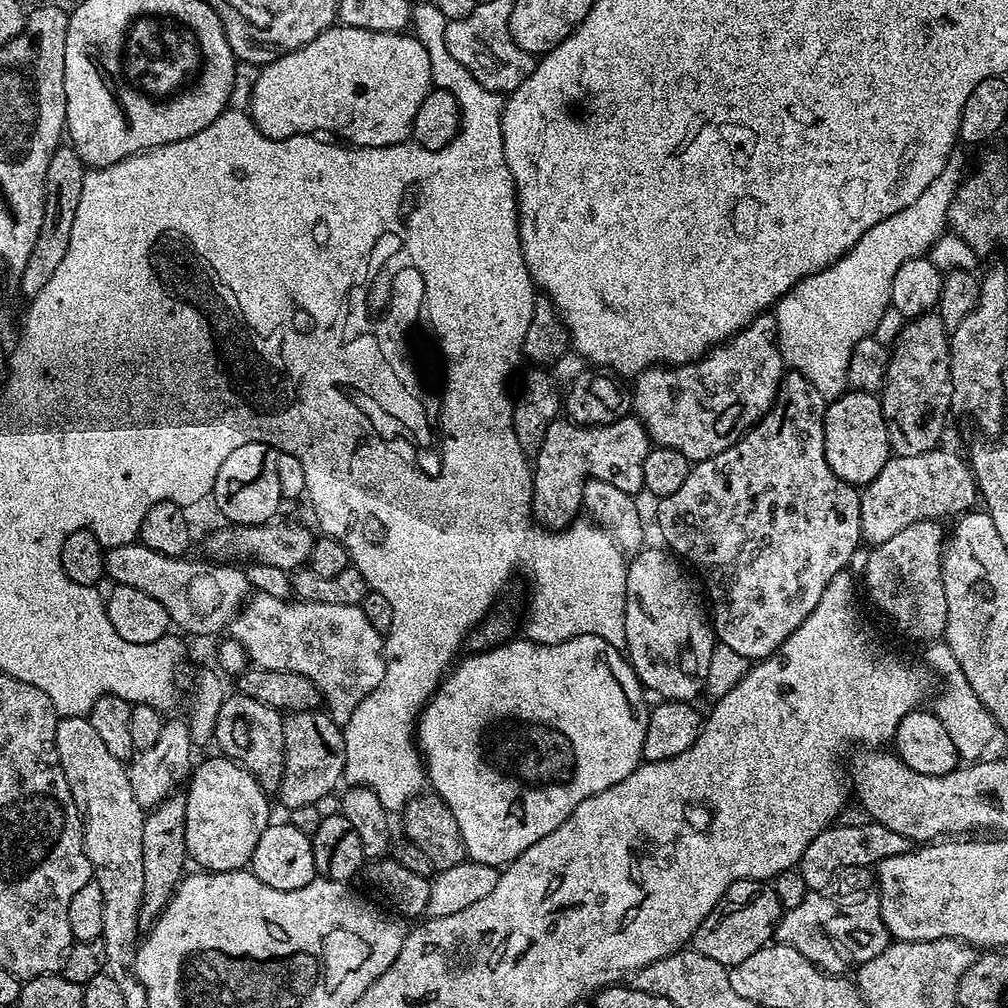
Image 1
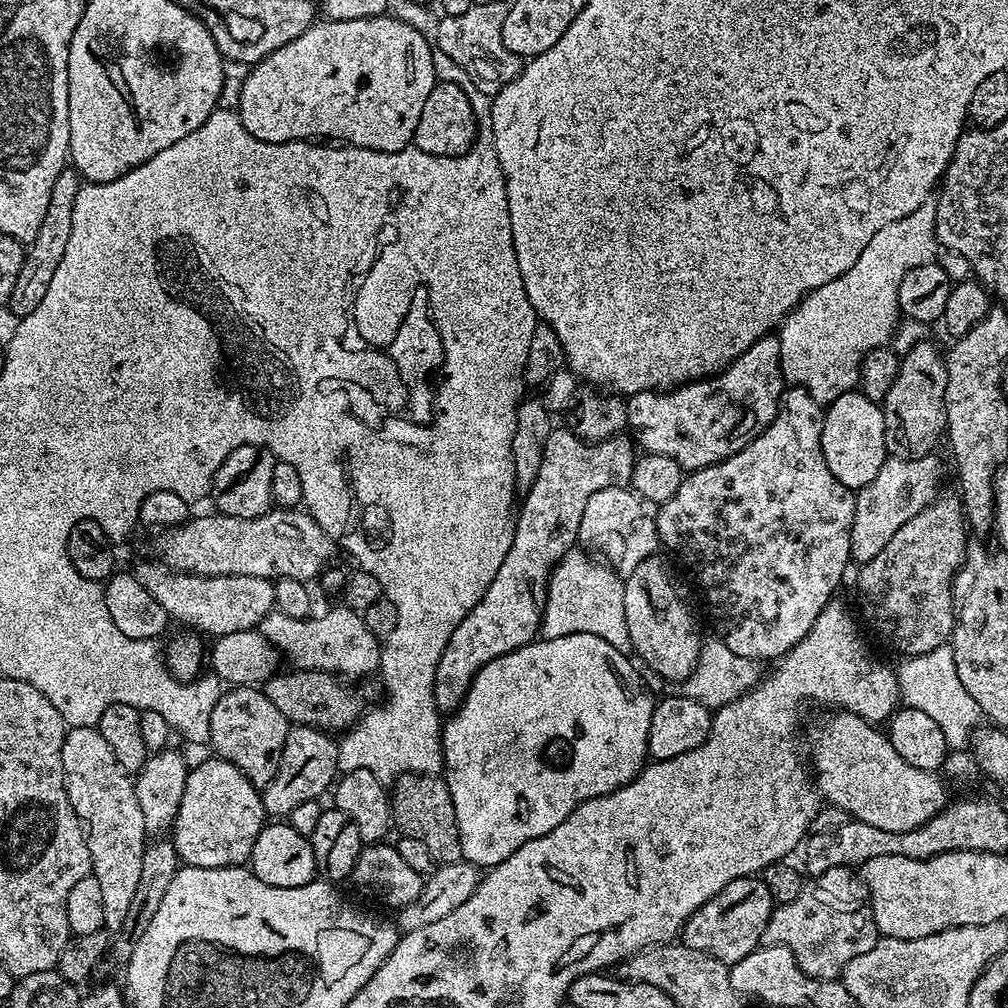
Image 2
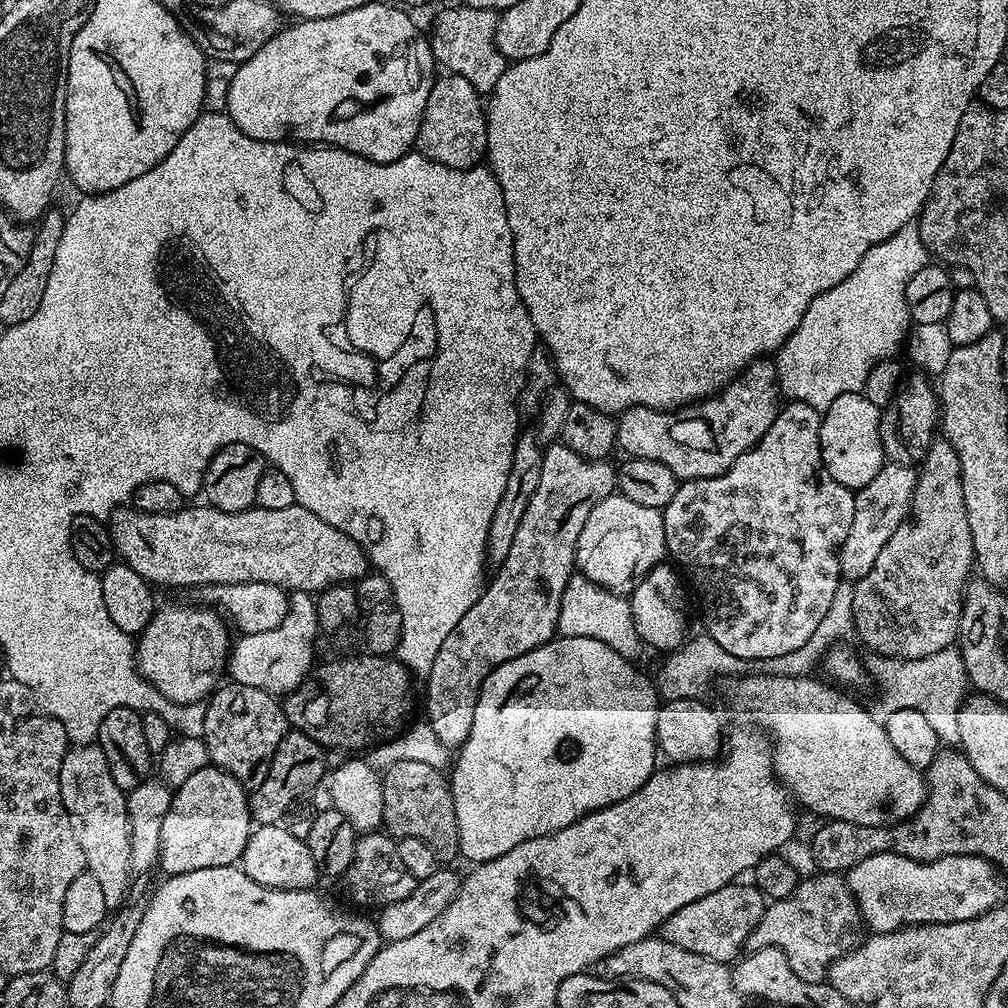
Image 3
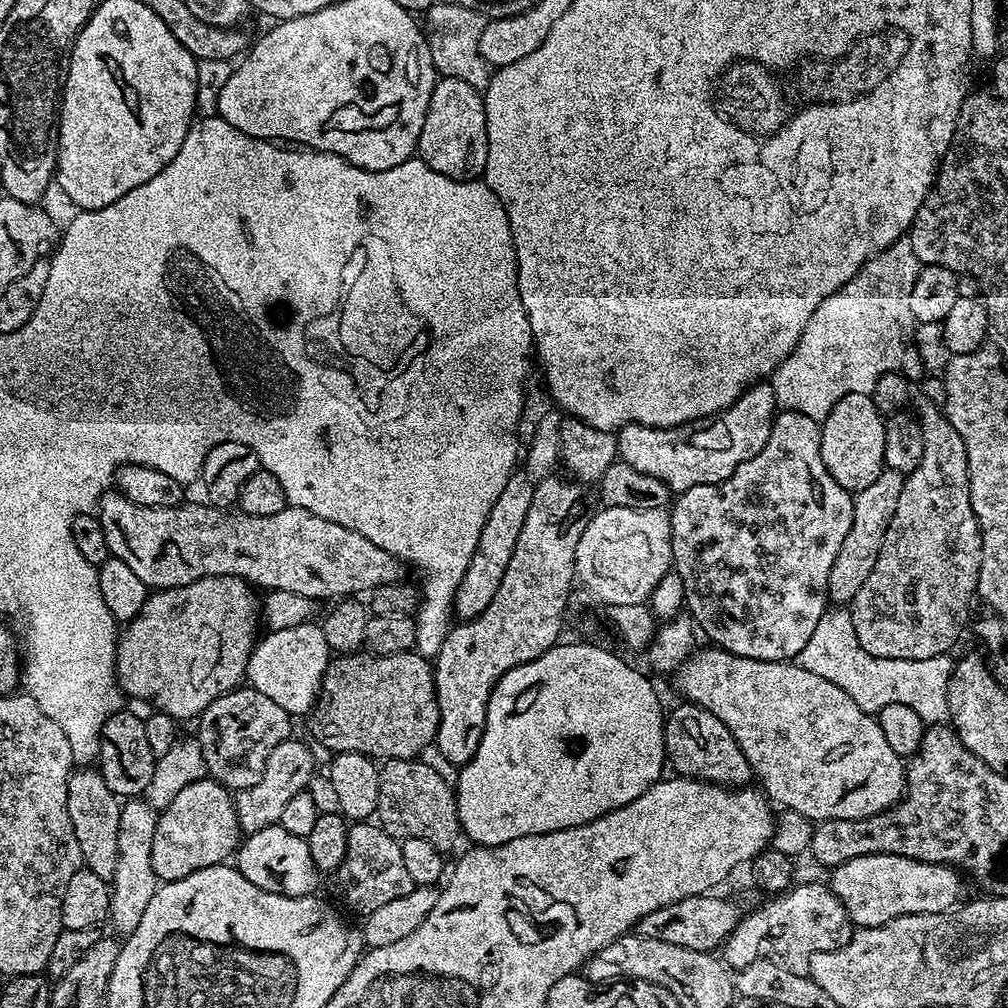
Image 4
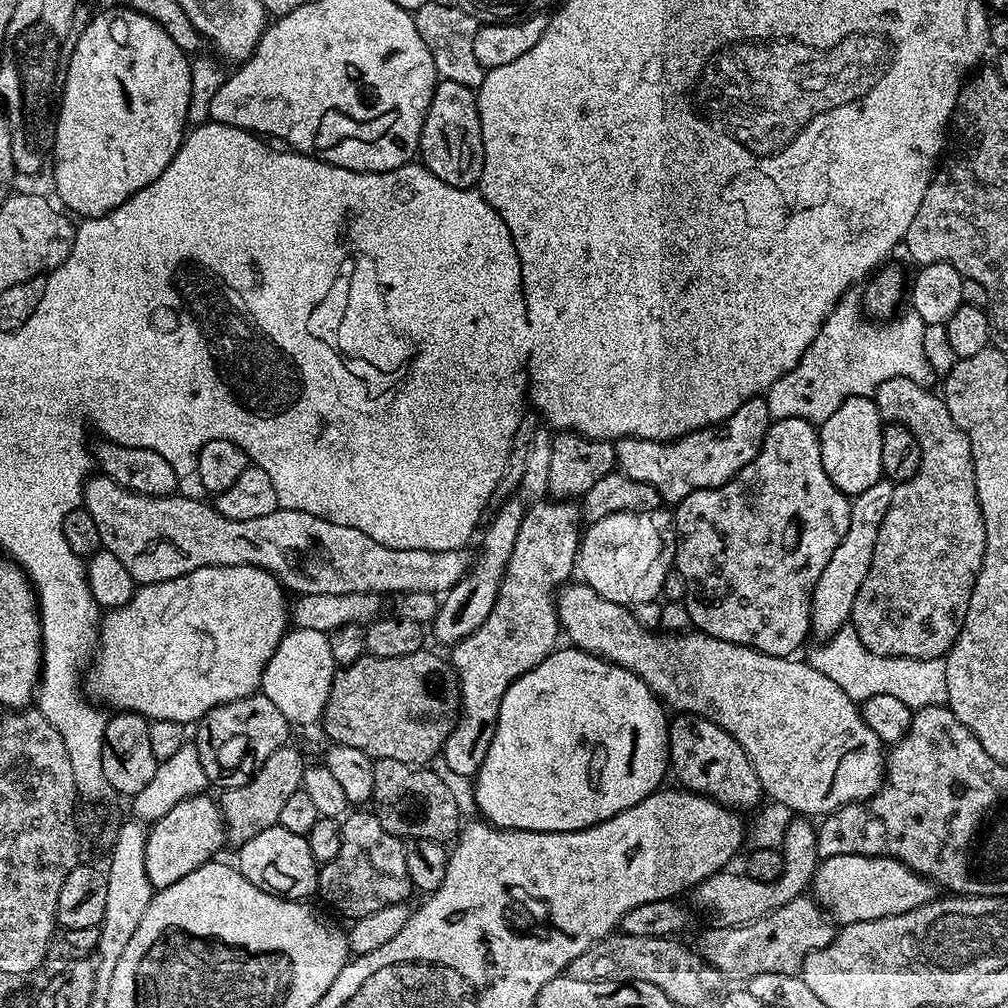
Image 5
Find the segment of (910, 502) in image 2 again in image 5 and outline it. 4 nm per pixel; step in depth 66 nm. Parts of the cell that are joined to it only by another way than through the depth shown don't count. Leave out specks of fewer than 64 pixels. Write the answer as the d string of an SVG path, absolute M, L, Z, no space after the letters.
M881 478L870 486L870 490L862 490L862 494L851 497L850 526L846 530L846 538L838 542L838 550L830 554L830 562L826 562L826 570L822 570L822 578L812 591L812 626L810 629L816 640L823 642L831 639L841 627L852 619L854 598L858 598L858 589L870 571L870 562L874 558L874 546L878 542L878 530L886 510L890 508L890 498L894 498L896 484L889 479Z

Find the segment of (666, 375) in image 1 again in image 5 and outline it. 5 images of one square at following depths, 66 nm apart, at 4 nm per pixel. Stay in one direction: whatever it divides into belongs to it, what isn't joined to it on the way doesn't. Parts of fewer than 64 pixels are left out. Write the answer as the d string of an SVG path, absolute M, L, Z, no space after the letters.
M767 399L747 400L742 402L742 406L738 406L738 410L734 410L734 414L722 423L711 424L709 428L700 428L697 432L679 436L677 440L639 440L633 436L627 436L625 440L615 441L616 468L625 472L630 478L634 478L634 482L642 482L653 488L665 505L675 506L687 498L691 492L717 488L726 481L733 480L758 454L768 433L769 423Z

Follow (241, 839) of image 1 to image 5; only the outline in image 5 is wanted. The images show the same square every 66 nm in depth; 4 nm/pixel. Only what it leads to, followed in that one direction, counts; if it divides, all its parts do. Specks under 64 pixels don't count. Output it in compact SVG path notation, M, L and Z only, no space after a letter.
M208 794L191 796L174 810L162 814L148 828L146 838L146 878L150 878L153 889L159 890L166 886L174 886L178 878L186 878L203 864L209 863L212 856L220 847L225 847L226 833L224 830L224 816L220 813L220 805Z

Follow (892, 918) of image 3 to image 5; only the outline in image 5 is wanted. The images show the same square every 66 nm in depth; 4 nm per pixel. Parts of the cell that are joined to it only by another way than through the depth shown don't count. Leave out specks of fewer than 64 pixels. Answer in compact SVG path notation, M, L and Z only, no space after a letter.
M838 854L823 857L816 875L812 877L810 888L816 903L840 926L902 914L928 904L938 896L937 885L928 877L920 876L889 856Z

